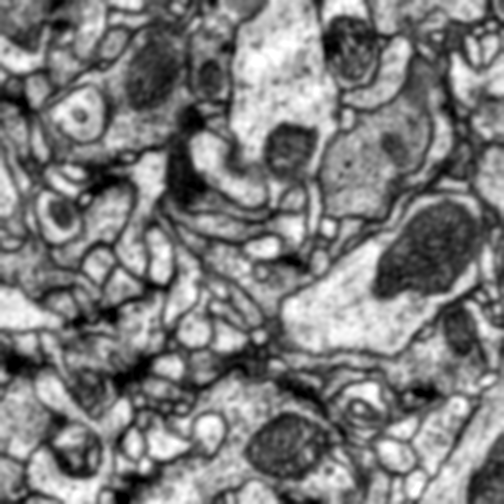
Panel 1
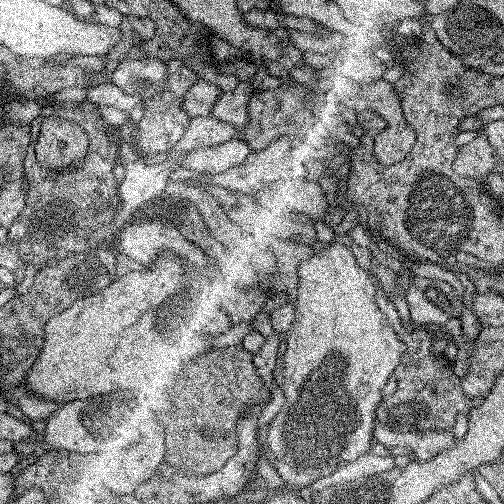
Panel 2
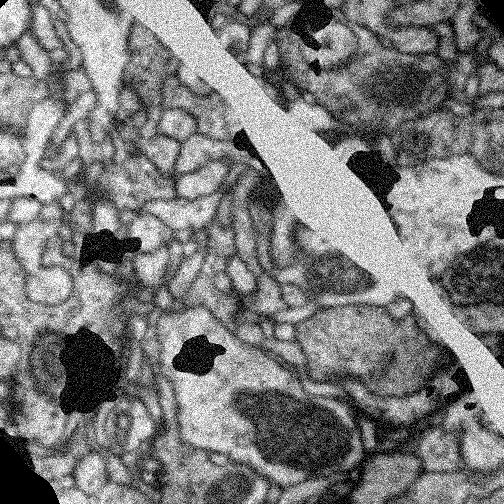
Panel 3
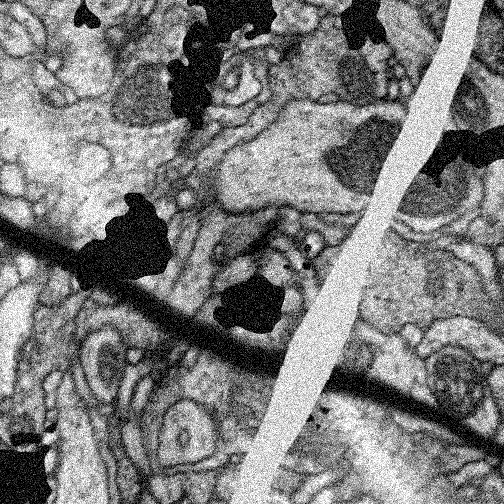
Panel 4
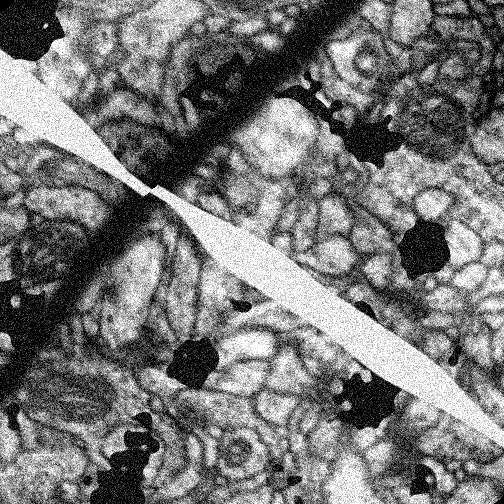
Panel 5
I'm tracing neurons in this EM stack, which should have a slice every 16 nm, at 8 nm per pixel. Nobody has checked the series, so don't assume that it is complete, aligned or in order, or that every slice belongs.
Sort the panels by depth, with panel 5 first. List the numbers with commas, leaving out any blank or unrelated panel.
5, 4, 1, 3, 2

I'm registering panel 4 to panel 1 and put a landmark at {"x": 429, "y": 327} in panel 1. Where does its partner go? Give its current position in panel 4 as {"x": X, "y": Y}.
{"x": 335, "y": 99}

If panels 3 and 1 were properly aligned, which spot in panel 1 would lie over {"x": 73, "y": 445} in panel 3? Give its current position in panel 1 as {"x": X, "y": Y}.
{"x": 364, "y": 463}

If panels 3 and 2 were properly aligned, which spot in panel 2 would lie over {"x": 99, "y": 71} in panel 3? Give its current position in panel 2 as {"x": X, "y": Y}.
{"x": 222, "y": 6}

